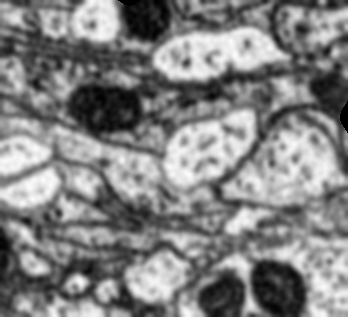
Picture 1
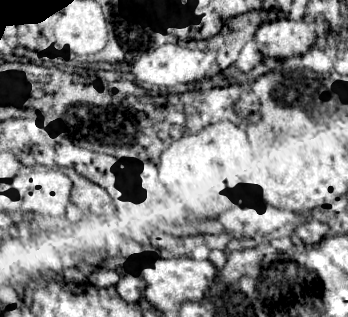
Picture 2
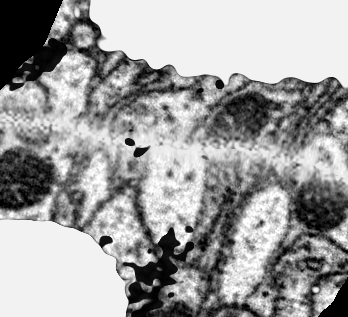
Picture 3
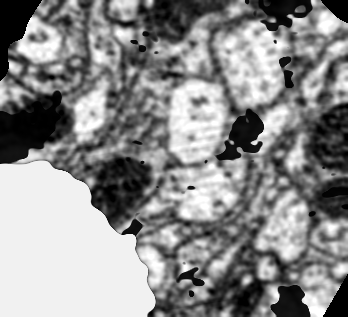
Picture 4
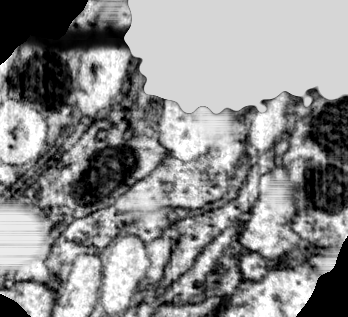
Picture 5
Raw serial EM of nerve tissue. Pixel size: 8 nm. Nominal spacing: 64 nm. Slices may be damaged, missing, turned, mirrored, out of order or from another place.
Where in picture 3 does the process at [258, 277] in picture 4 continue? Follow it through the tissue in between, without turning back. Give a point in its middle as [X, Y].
[82, 36]

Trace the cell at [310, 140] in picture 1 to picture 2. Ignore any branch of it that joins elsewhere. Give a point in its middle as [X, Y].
[310, 166]

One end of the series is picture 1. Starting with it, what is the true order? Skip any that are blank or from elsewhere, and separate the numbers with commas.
1, 3, 5, 2, 4

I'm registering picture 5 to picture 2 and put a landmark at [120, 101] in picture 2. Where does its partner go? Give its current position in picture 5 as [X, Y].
[100, 147]

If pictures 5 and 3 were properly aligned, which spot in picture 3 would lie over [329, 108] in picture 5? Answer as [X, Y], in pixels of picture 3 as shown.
[34, 197]

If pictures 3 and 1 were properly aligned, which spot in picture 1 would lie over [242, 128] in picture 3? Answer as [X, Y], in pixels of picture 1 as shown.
[105, 108]

